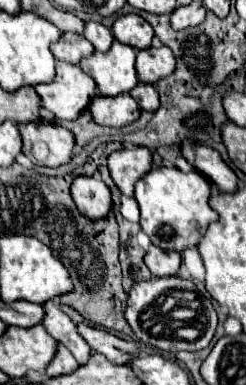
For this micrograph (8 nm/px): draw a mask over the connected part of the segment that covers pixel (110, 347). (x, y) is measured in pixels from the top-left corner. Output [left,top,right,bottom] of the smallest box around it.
[78,324,138,364]

